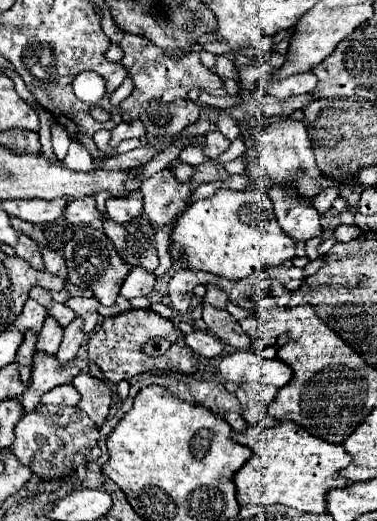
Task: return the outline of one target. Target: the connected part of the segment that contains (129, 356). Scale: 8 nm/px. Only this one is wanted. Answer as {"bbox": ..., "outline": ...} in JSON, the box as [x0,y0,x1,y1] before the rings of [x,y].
{"bbox":[87,309,195,383],"outline":[[[131,309],[125,311],[121,315],[115,317],[105,317],[103,325],[97,333],[93,333],[93,337],[87,343],[87,353],[89,359],[105,373],[105,377],[111,383],[119,383],[123,379],[131,379],[139,373],[149,373],[149,371],[179,371],[179,373],[195,373],[195,357],[193,351],[187,349],[187,345],[177,345],[171,347],[165,355],[161,357],[149,357],[143,353],[143,345],[153,339],[153,337],[165,337],[169,341],[177,341],[179,333],[173,327],[173,323],[169,319],[163,319],[161,315],[157,315],[151,309]]]}

